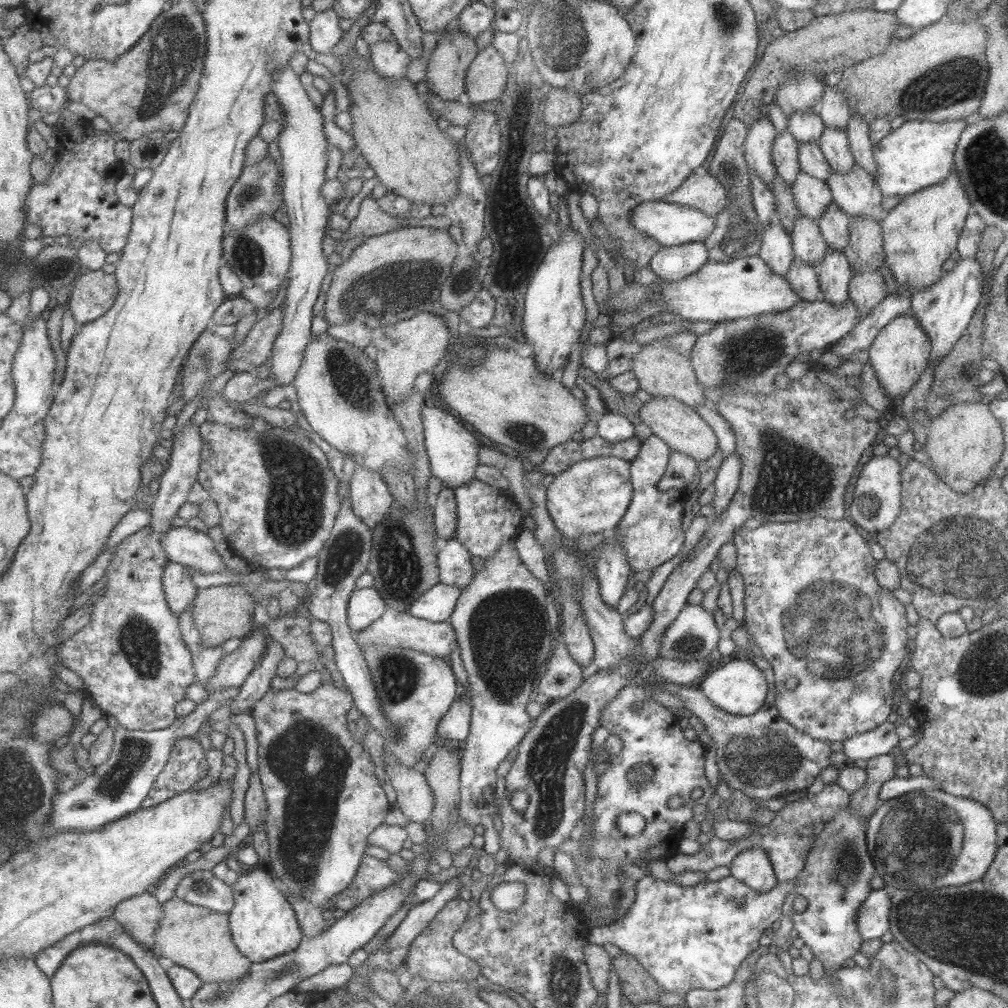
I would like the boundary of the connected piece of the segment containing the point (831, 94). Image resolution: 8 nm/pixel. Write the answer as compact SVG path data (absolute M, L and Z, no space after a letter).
M826 85L824 95L820 97L813 110L822 117L825 127L844 129L848 126L848 120L852 117L848 97L836 87Z

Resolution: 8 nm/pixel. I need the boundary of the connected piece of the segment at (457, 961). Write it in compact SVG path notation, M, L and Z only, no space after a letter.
M458 897L451 900L446 908L438 913L438 916L434 918L434 922L414 940L414 944L410 948L409 958L407 959L409 966L407 978L420 977L420 979L426 978L428 981L441 983L476 980L483 974L481 964L464 954L455 945L455 937L466 924L466 921L469 920L470 908L472 908L470 900Z

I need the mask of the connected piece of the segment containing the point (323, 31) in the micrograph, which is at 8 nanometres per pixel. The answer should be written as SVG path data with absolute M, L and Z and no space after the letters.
M333 9L317 14L311 22L313 34L311 42L318 53L331 52L334 46L340 44L345 31L340 26L340 14Z

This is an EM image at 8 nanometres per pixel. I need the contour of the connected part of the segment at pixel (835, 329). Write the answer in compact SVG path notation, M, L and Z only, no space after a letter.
M852 299L834 305L826 300L812 302L798 300L794 306L782 312L770 314L756 314L752 317L737 318L731 321L720 321L708 333L698 336L690 350L690 362L698 383L704 388L704 402L711 408L716 408L716 403L724 393L750 393L756 395L770 395L774 391L774 379L778 373L786 370L786 366L792 363L798 353L810 354L814 348L828 350L842 336L860 322L865 316L858 311Z

